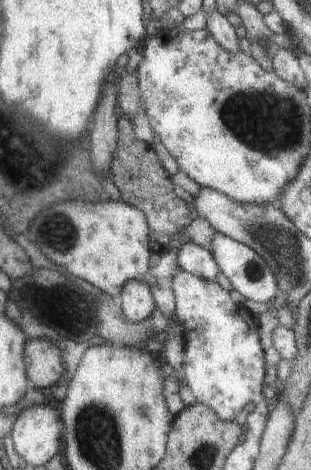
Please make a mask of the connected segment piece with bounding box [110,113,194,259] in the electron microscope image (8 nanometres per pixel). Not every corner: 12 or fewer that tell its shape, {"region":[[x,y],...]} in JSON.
{"region":[[117,119],[112,180],[166,254],[194,215],[151,145]]}

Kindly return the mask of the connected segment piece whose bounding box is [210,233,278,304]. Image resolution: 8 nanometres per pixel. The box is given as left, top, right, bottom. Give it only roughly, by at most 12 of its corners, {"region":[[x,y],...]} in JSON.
{"region":[[216,233],[219,272],[248,302],[277,297],[278,282],[255,250]]}

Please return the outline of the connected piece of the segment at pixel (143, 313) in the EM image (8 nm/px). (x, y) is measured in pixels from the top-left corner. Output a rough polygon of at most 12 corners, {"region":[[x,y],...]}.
{"region":[[129,280],[117,301],[128,322],[157,308],[149,280]]}

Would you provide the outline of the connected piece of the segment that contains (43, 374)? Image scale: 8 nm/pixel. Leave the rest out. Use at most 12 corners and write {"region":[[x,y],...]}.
{"region":[[44,338],[24,349],[28,380],[40,390],[66,375],[60,348]]}

